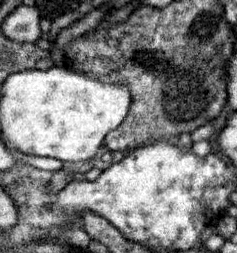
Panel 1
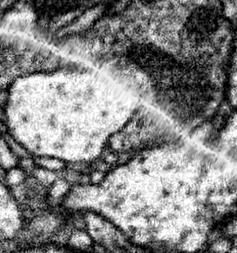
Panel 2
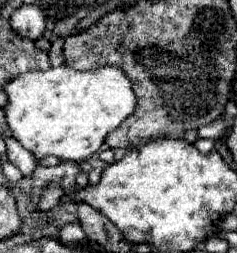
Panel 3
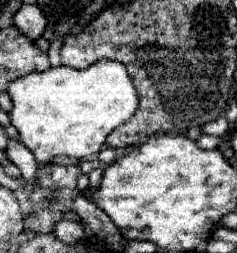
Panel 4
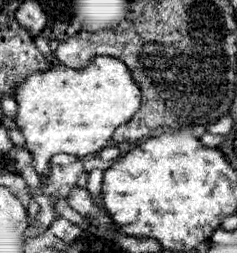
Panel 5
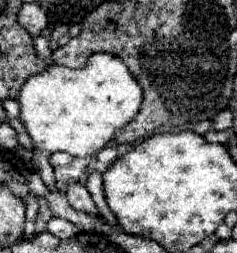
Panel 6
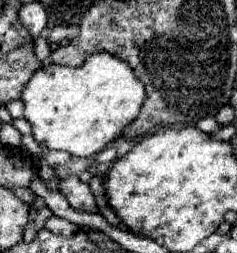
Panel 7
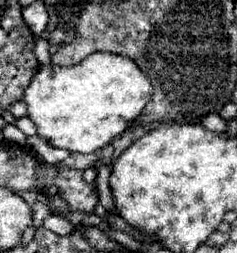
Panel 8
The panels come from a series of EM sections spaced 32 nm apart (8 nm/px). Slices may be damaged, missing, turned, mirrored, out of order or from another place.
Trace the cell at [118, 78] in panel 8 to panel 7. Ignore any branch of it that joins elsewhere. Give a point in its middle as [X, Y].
[80, 110]

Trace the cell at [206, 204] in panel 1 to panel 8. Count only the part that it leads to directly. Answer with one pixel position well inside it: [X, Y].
[178, 182]

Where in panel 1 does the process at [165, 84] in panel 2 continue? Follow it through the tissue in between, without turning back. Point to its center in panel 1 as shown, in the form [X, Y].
[174, 60]

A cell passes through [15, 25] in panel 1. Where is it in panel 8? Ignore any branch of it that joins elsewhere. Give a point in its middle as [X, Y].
[36, 16]

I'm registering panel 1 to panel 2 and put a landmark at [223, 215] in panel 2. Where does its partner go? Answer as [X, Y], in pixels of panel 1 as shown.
[217, 211]

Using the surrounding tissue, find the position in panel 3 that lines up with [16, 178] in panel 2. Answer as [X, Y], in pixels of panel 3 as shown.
[12, 175]

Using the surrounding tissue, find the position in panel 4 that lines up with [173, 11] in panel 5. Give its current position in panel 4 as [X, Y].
[173, 10]

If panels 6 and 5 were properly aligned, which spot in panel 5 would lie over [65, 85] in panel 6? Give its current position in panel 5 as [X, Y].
[67, 85]

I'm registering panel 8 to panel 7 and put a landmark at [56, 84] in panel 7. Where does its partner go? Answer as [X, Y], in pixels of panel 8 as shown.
[56, 85]

